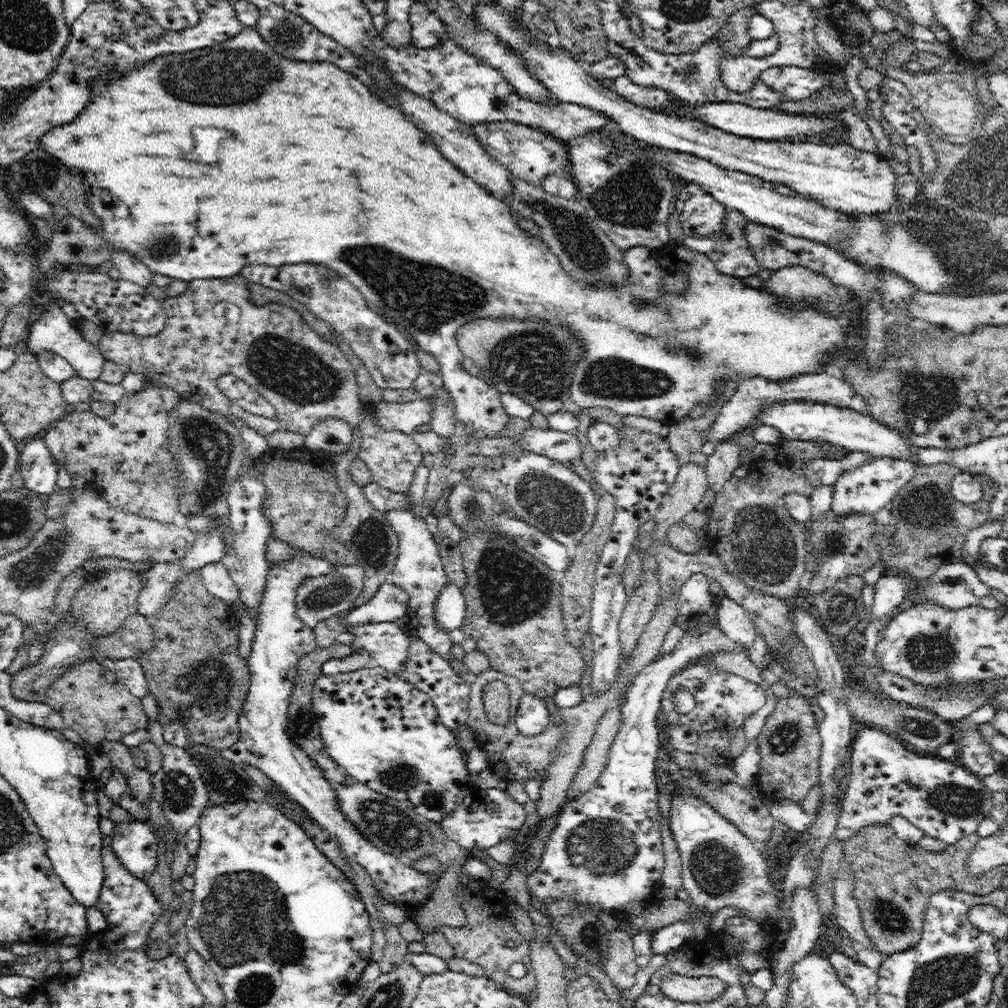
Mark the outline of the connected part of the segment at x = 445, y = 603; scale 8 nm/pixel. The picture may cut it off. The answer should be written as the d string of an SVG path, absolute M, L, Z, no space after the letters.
M450 581L438 593L434 603L434 622L440 630L452 632L464 622L466 603L462 590Z

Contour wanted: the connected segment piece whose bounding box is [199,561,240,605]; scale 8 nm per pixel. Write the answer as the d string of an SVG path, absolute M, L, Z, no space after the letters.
M223 561L211 562L199 569L203 586L208 593L221 598L227 604L235 605L239 597L238 587L234 585Z

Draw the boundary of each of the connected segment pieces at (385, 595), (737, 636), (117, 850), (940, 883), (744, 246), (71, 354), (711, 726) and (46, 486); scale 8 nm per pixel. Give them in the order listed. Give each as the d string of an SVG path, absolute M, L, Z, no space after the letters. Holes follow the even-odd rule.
M390 580L382 584L372 598L362 606L353 607L344 617L343 631L366 623L387 624L406 614L410 595Z
M730 597L717 598L717 625L734 642L752 646L757 631L748 611Z
M136 819L114 828L110 848L134 878L145 880L156 870L159 846L153 830L148 821Z
M868 826L841 842L844 868L853 874L853 895L859 904L863 926L874 949L890 955L911 949L923 934L924 910L931 896L946 889L978 894L984 877L972 875L968 862L979 835L969 835L942 851L930 853L896 837L894 829Z
M727 208L723 216L723 227L717 237L683 235L682 244L688 246L689 249L696 250L698 253L708 255L708 258L712 259L712 262L721 273L741 279L747 276L758 275L761 268L758 266L752 250L750 250L750 243L748 243L746 233L744 233L744 228L746 228L748 222L749 220L740 211Z
M52 298L50 303L46 304L46 310L40 314L40 318L29 327L23 344L26 346L26 352L36 356L45 351L59 354L74 368L78 377L92 382L100 378L106 360L100 350L80 333L77 321L68 320L63 308L56 302L52 302Z
M702 660L688 665L670 678L667 689L663 692L661 709L670 725L678 723L678 725L690 726L697 731L726 729L731 732L742 727L752 715L764 706L765 702L764 689L759 684L730 673L730 671L718 669L716 665ZM685 687L694 697L695 705L688 714L680 714L676 711L676 705L674 705L674 694L680 688Z
M44 438L28 442L18 458L23 486L40 495L52 494L58 489L57 465Z

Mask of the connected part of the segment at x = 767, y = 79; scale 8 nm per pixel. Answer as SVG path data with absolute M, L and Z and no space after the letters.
M797 66L770 67L759 74L759 81L787 101L809 101L830 81L832 74Z

